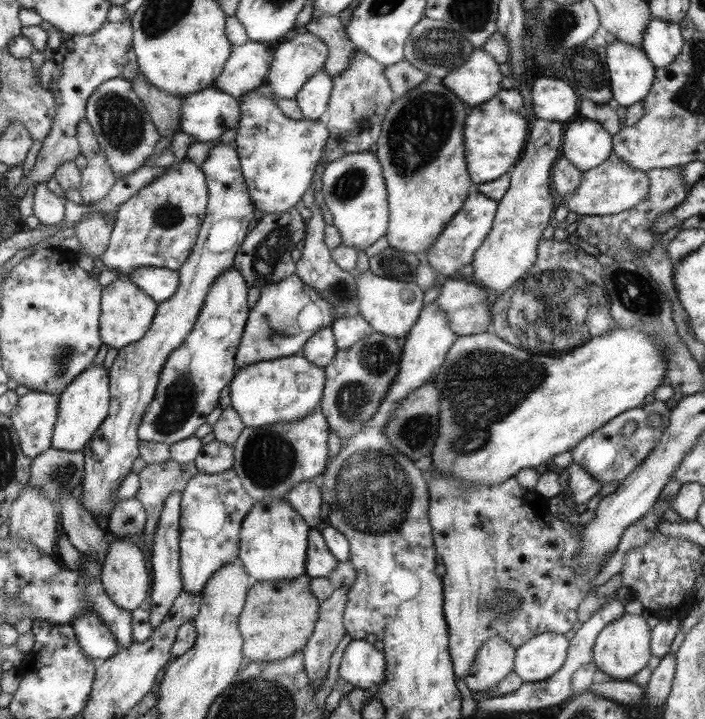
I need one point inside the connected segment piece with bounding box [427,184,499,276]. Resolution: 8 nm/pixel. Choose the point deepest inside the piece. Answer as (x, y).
(465, 234)

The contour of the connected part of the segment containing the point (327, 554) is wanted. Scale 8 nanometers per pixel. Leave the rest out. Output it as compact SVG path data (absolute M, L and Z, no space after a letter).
M312 529L306 576L329 578L338 563L339 560L328 550L321 529Z

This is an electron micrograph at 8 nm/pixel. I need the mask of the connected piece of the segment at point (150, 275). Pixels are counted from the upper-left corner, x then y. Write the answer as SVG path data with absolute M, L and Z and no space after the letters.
M142 267L136 271L132 270L127 276L158 304L174 296L180 278L178 271L157 267Z

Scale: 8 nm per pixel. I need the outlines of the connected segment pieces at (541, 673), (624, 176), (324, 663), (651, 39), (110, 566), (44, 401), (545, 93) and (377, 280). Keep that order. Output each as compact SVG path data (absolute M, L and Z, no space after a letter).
M544 632L516 649L515 673L524 683L540 682L554 676L562 668L568 650L568 638Z
M612 152L602 165L583 173L578 190L562 199L562 204L566 205L570 212L582 216L610 216L635 208L647 198L650 188L651 178L647 171L636 170Z
M346 585L335 587L335 592L319 606L319 620L315 632L302 650L303 662L309 681L319 682L326 676L330 657L345 635L343 614L347 605L349 588Z
M653 16L647 34L644 34L642 49L655 67L663 68L674 64L679 58L684 42L679 24L664 22Z
M110 538L108 554L102 565L99 580L110 600L120 608L130 613L136 608L140 609L140 604L146 598L146 592L150 590L150 574L146 568L146 558L142 554L142 548L138 548L134 541L128 538Z
M29 391L19 397L9 417L19 433L23 453L28 458L36 458L51 447L58 415L59 396Z
M541 76L536 79L532 88L535 118L566 122L578 112L578 92L564 78Z
M368 270L365 273L352 272L356 278L356 288L359 289L360 316L373 328L372 332L379 332L384 336L396 338L400 341L406 338L413 326L419 321L418 316L422 310L424 290L420 289L415 282L399 282L376 276Z

